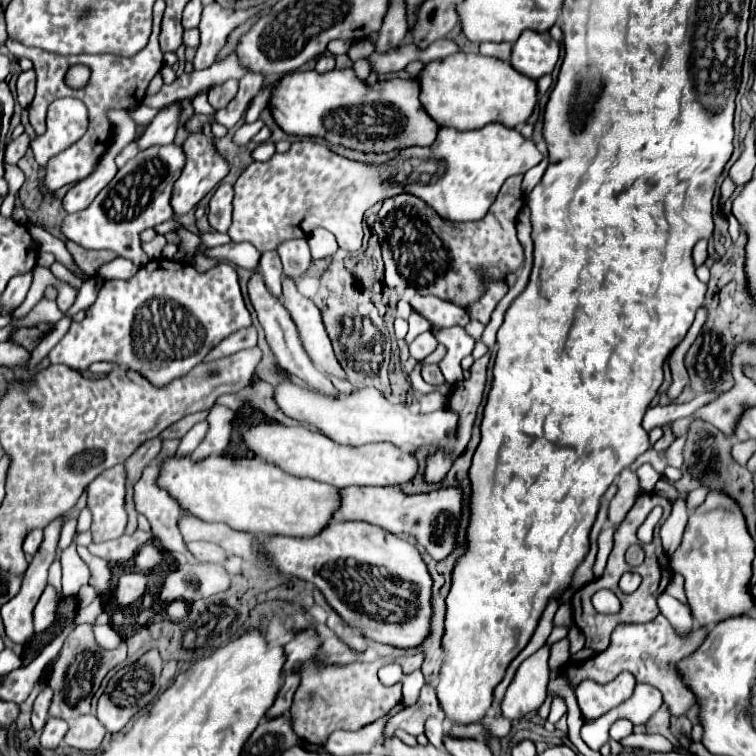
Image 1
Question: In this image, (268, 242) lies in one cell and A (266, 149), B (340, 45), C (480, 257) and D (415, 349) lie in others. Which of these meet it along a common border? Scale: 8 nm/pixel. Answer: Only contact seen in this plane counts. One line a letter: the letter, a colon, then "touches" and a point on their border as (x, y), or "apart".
A: touches (265, 160)
B: apart
C: touches (447, 218)
D: apart

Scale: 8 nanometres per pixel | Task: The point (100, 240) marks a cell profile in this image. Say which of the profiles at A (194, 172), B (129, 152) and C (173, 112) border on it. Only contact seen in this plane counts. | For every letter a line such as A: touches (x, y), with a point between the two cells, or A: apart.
A: touches (176, 180)
B: touches (129, 160)
C: touches (156, 144)

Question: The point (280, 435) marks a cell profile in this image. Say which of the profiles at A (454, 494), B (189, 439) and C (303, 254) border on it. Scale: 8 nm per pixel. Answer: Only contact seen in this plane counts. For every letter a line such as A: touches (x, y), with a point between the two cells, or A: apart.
A: touches (368, 485)
B: apart
C: apart

